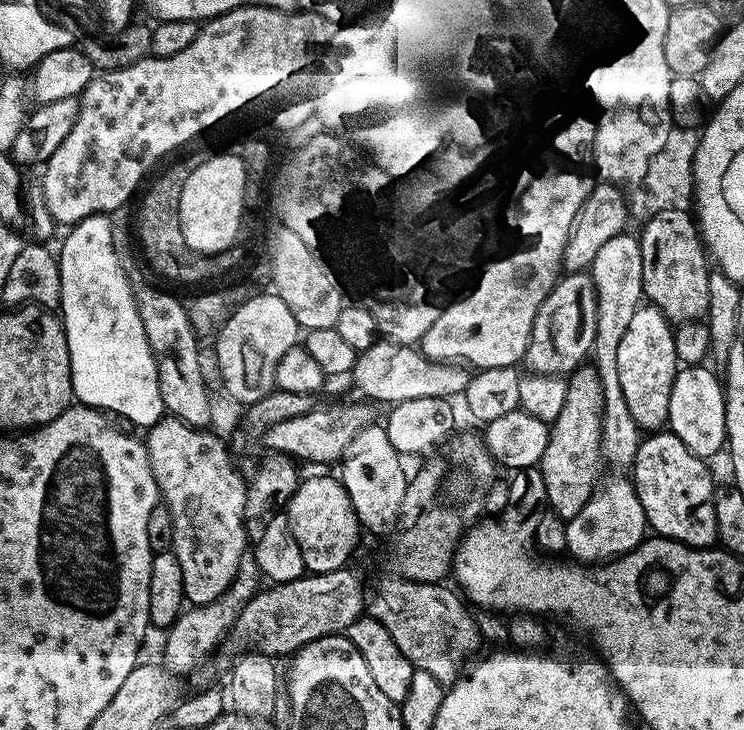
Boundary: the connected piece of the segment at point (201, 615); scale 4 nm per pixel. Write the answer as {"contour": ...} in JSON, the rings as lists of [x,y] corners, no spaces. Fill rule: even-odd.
{"contour":[[[245,554],[239,563],[238,574],[216,601],[195,605],[183,611],[179,619],[167,629],[164,660],[162,659],[167,670],[173,675],[183,676],[182,674],[190,674],[200,669],[207,662],[216,646],[223,643],[237,620],[238,614],[245,608],[247,602],[250,602],[250,598],[256,596],[261,586],[262,577],[255,555]]]}

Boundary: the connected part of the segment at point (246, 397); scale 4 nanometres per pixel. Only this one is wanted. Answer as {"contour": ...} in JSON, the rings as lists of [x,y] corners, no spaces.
{"contour":[[[275,294],[249,295],[248,301],[232,315],[230,322],[226,322],[214,345],[216,364],[220,367],[225,390],[240,406],[258,402],[274,391],[278,362],[282,362],[282,354],[286,354],[286,350],[297,347],[301,332],[290,306]]]}

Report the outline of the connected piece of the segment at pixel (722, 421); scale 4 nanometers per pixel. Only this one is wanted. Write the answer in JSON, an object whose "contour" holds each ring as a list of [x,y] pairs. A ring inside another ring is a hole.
{"contour":[[[684,366],[676,373],[670,390],[667,427],[695,456],[709,458],[725,451],[728,439],[725,395],[721,377],[719,380],[708,366]]]}

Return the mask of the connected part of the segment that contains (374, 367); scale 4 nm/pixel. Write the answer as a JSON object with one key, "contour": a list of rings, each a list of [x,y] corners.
{"contour":[[[377,339],[374,346],[359,353],[350,380],[360,392],[365,392],[371,401],[385,400],[391,406],[410,398],[456,398],[469,385],[472,374],[465,365],[458,363],[439,364],[426,358],[419,347],[410,344],[393,344],[391,340]]]}

